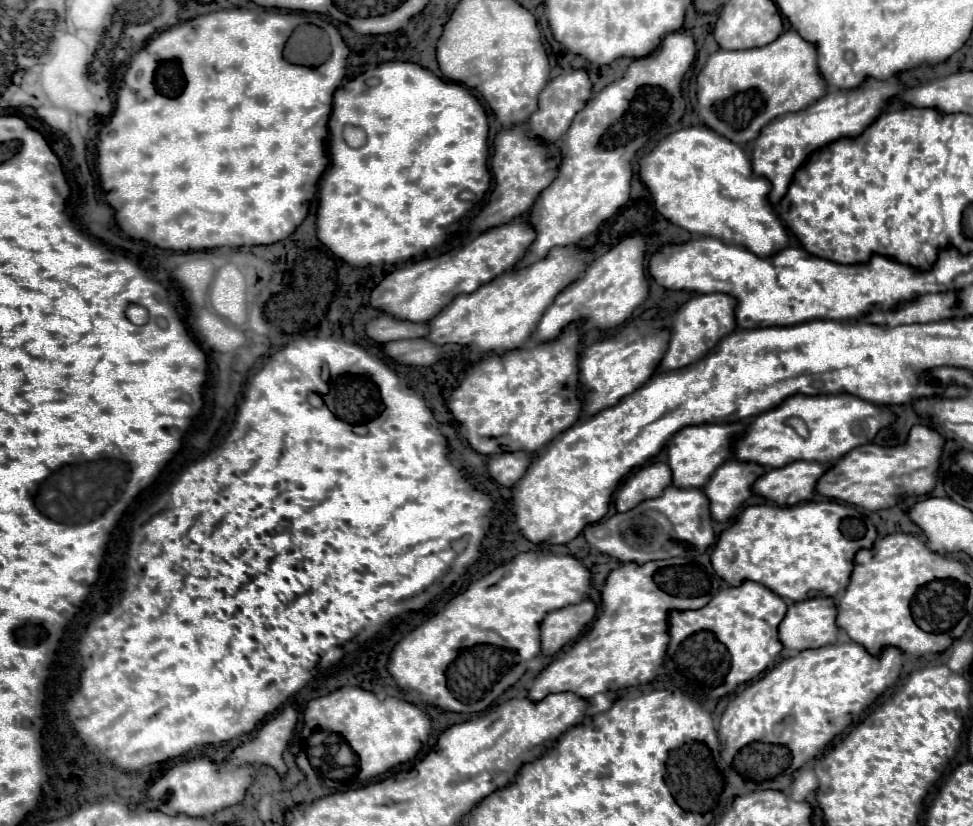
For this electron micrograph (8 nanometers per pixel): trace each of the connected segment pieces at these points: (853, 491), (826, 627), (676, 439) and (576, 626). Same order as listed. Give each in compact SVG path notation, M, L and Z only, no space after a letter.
M916 425L902 445L862 445L840 457L816 483L816 491L824 497L846 501L870 511L892 507L898 495L928 495L936 483L938 457L944 437L926 425Z
M808 599L790 603L778 627L784 649L806 651L836 643L836 605L834 599Z
M740 423L732 425L690 425L680 429L668 443L668 465L672 469L672 485L680 489L702 489L704 483L712 477L716 467L720 467L730 457L730 441L732 437L742 433Z
M582 601L578 605L562 607L560 611L550 611L542 629L542 655L556 655L564 645L574 641L578 633L594 619L596 605L592 601Z

